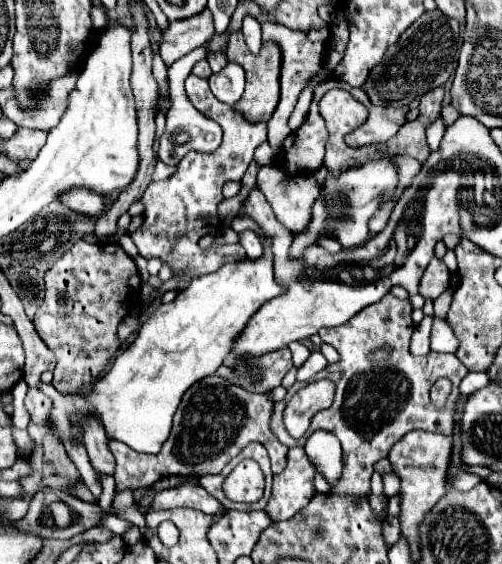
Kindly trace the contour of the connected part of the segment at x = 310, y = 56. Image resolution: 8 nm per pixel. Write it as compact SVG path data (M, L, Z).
M262 22L262 40L272 40L282 48L282 76L280 76L282 96L280 96L280 104L278 104L276 112L268 120L268 144L272 146L274 152L278 152L284 138L292 132L288 128L288 118L290 118L294 106L296 106L298 94L304 90L304 80L308 80L308 76L312 76L312 72L320 70L322 42L310 42L306 32L296 32L296 30L284 28L282 24L276 24L276 22Z

